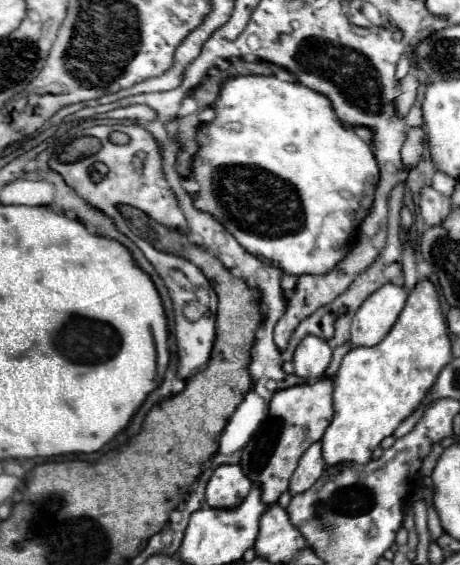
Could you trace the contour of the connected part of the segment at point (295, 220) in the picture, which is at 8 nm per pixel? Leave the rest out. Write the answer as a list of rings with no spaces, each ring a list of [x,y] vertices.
[[[234,76],[222,82],[218,100],[214,102],[216,118],[206,124],[206,142],[200,144],[194,160],[192,160],[192,178],[200,184],[200,190],[194,196],[194,208],[208,212],[214,220],[218,220],[244,250],[254,256],[262,256],[286,274],[302,276],[302,274],[322,274],[330,272],[338,260],[342,260],[342,252],[346,252],[346,244],[350,244],[350,236],[354,234],[352,212],[358,208],[370,208],[370,196],[374,196],[374,184],[378,184],[378,164],[374,160],[374,152],[370,144],[360,140],[352,128],[342,126],[338,116],[334,116],[334,108],[330,108],[330,100],[326,96],[318,96],[318,92],[310,88],[302,88],[296,82],[282,82],[274,76]]]

